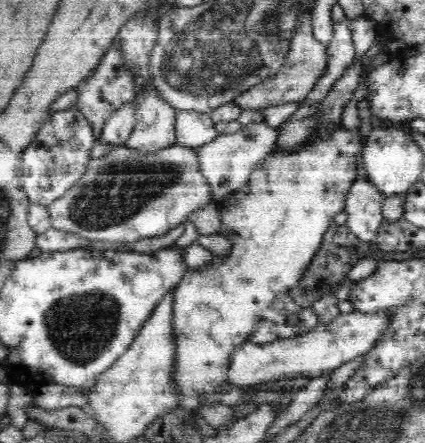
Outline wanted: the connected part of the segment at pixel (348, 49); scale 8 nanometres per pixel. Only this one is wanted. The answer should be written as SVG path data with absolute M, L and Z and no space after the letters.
M344 19L333 25L333 39L328 43L329 59L327 67L317 80L314 88L300 101L301 105L313 105L316 101L321 101L331 87L335 86L337 80L344 75L346 68L354 61L355 45L351 38L351 28L349 22Z

